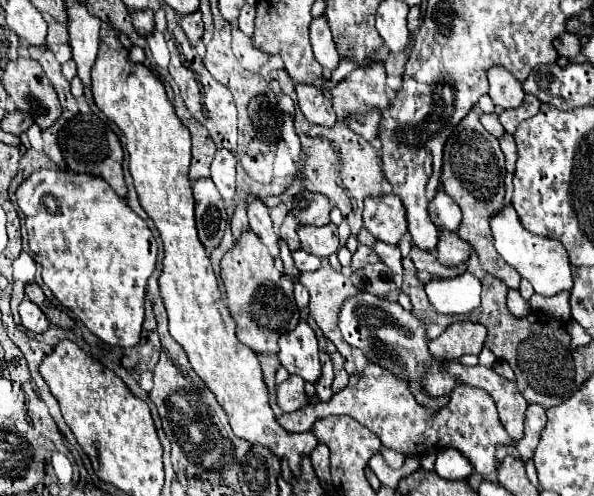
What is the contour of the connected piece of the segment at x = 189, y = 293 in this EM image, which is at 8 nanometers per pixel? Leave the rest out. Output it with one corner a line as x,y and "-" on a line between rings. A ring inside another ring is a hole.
107,23
105,31
101,33
99,53
97,53
97,61
91,69
91,79
93,79
91,91
95,97
95,105
125,135
125,147
129,153
129,173
133,177
135,191
139,195
139,203
145,209
145,213
149,215
149,219
155,223
159,237
163,241
163,271
159,277
159,289
161,289
161,297
165,301
165,309
169,315
171,337
185,349
191,367
201,377
201,381
205,381
207,389
211,389
215,393
219,405
225,409
225,413
229,417
233,433
241,439
247,439
249,443
267,445
279,457
287,457
291,471
297,473
297,469
301,465
301,457
311,455
311,451
317,445
317,439
311,431
287,433
285,429
281,429
281,425
277,423
277,419
269,407
269,393
267,393
267,387
263,383
259,359
235,335
235,321
233,321
225,301
221,299
217,279
215,279
215,273
213,273
211,263
209,263
209,253
201,245
201,241
197,237
197,229
195,229
195,217
193,217
193,203
195,201
193,201
191,183
187,177
189,163
191,163
191,137
189,137
189,131
185,129
185,125
175,115
175,109
165,95
163,81
143,63
131,63
129,61
129,51
117,39
117,31
113,29
111,23

